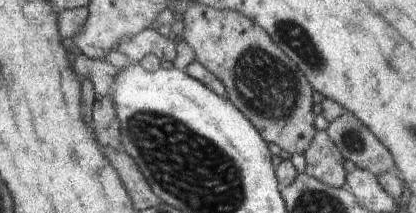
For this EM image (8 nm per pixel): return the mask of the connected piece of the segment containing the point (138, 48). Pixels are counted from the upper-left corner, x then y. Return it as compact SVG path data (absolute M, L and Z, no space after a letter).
M148 28L128 41L123 39L118 51L129 56L134 63L140 63L148 55L156 55L160 60L176 60L176 43L172 37L164 37L165 30Z

